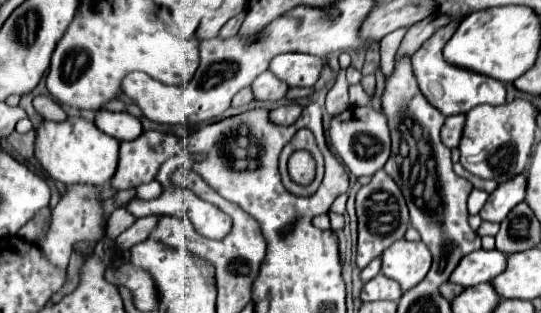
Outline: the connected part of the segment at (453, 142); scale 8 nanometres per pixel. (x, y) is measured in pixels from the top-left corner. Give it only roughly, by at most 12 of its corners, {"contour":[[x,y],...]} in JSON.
{"contour":[[464,115],[446,117],[442,143],[452,149],[460,143]]}

